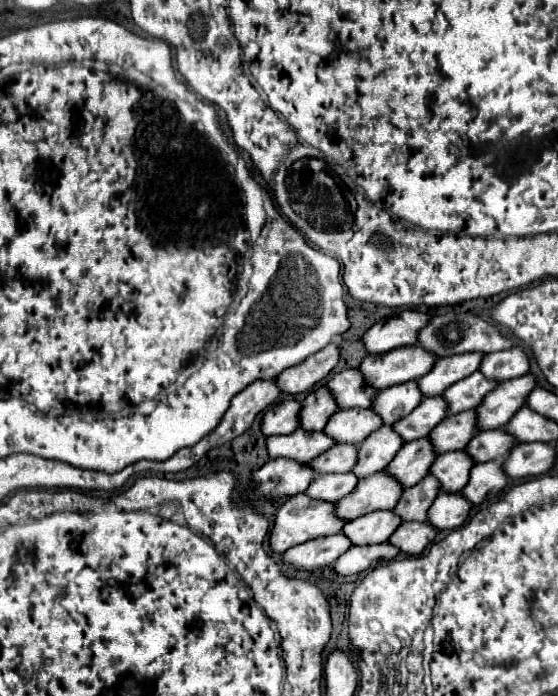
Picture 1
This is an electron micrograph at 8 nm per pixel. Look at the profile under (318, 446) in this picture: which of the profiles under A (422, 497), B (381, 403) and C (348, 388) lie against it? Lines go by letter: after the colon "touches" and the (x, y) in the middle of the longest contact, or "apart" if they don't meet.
A: apart
B: apart
C: apart

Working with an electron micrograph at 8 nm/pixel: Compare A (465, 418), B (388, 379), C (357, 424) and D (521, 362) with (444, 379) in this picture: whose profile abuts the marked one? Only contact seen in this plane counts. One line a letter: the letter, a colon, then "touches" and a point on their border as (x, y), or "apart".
A: apart
B: touches (427, 371)
C: apart
D: touches (480, 362)

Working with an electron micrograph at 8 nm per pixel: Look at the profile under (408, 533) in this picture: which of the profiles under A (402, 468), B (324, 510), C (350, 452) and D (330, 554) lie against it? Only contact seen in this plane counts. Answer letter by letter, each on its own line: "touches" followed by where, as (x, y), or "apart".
A: apart
B: apart
C: apart
D: apart

